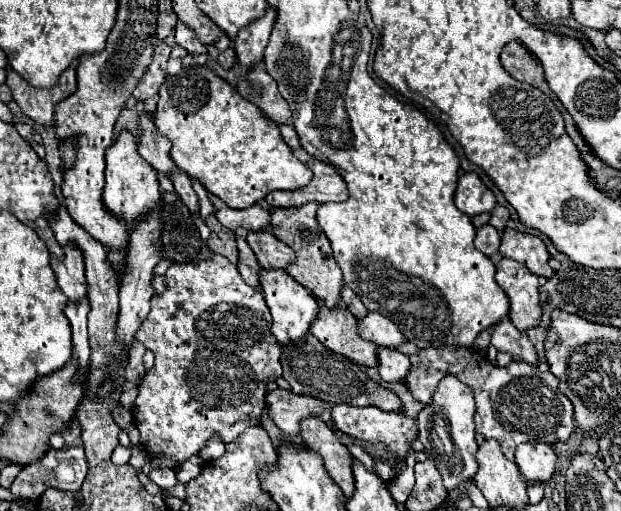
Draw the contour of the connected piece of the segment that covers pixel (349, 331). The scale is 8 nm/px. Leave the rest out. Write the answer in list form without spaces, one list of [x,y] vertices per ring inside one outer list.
[[[341,302],[335,310],[319,306],[319,316],[313,322],[311,334],[329,350],[361,364],[377,368],[377,346],[357,334],[357,318]]]

